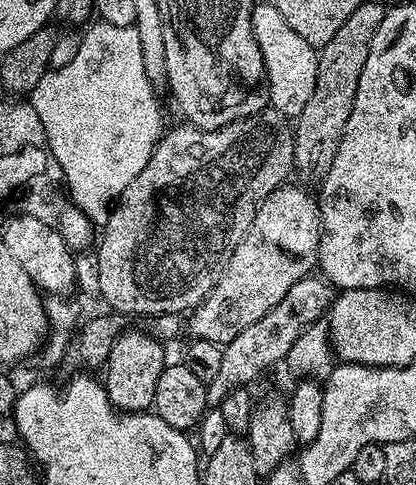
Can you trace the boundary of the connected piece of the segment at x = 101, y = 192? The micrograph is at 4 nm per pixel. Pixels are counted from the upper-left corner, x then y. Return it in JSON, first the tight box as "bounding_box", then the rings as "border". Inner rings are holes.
{"bounding_box":[29,22,165,226],"border":[[[95,22],[87,30],[73,62],[46,72],[29,93],[29,102],[41,118],[47,145],[61,166],[72,202],[92,224],[102,226],[125,186],[145,170],[165,123],[155,97],[156,85],[145,74],[135,27]]]}

